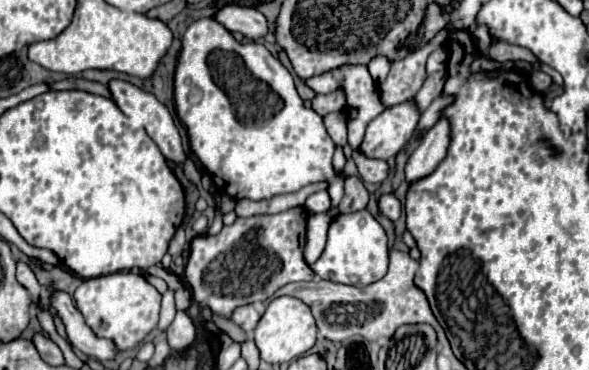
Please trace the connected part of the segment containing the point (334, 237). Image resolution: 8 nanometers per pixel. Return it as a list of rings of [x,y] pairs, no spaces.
[[[366,209],[334,217],[328,229],[326,247],[320,259],[312,265],[312,271],[320,279],[356,287],[364,287],[382,279],[388,271],[388,245],[382,225]]]

